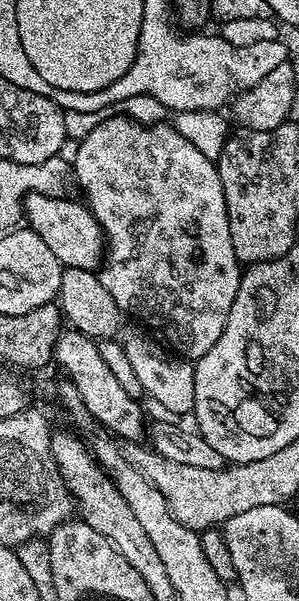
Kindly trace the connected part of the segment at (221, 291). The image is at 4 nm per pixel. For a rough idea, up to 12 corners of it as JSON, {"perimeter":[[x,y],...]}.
{"perimeter":[[107,117],[74,180],[102,286],[173,353],[226,330],[242,275],[217,161]]}

